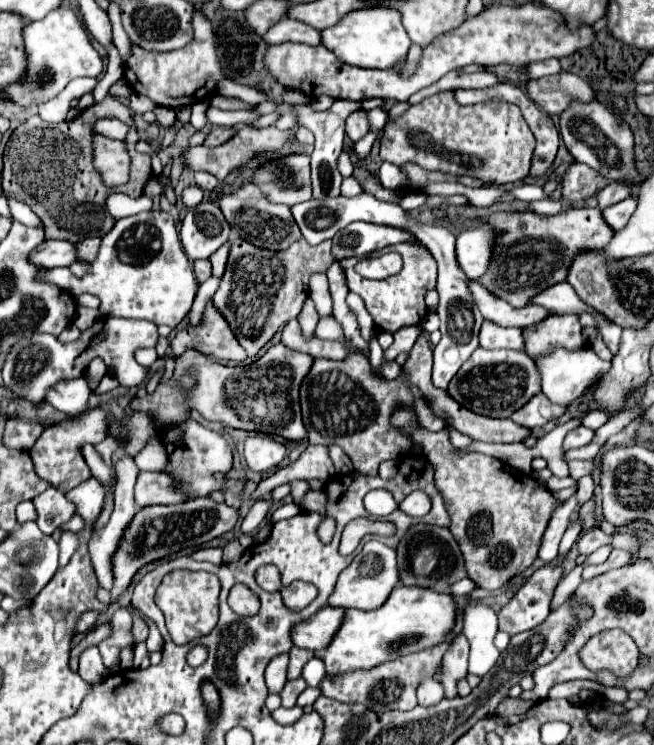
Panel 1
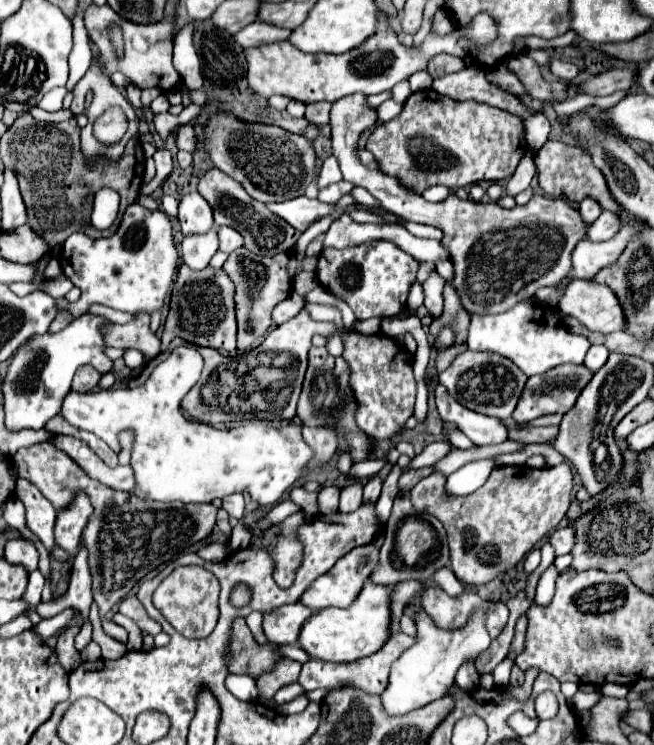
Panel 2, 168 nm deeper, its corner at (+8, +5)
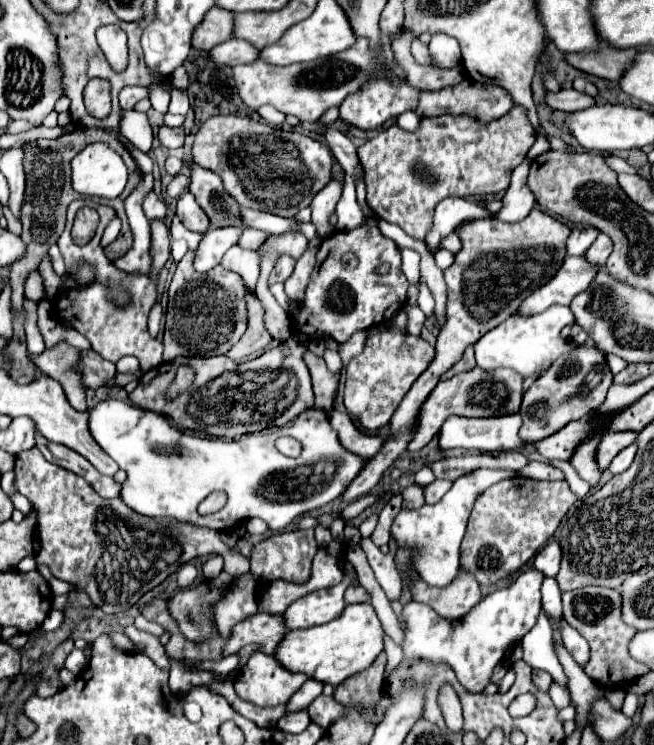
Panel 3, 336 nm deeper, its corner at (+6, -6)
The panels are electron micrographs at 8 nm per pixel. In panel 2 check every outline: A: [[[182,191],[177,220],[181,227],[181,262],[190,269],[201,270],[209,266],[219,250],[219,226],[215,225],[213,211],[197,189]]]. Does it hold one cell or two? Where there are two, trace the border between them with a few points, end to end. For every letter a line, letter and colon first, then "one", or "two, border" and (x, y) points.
A: two, border (214, 225), (203, 233), (190, 233), (181, 237)

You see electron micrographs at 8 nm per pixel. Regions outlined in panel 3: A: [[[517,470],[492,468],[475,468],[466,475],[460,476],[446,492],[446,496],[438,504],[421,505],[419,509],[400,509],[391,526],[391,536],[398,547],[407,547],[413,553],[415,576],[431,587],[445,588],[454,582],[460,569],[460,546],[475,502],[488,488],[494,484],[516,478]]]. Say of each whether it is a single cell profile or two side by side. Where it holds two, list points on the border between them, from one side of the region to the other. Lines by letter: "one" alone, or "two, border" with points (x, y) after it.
A: one

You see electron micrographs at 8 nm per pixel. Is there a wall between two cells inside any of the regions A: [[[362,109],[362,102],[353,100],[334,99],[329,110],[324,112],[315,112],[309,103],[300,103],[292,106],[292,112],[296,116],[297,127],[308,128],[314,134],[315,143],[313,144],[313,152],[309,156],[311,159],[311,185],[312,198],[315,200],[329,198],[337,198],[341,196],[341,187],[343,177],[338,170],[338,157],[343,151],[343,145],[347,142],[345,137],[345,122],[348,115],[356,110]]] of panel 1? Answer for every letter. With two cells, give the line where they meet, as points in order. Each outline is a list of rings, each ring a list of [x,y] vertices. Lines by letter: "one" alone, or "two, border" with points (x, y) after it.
A: one

